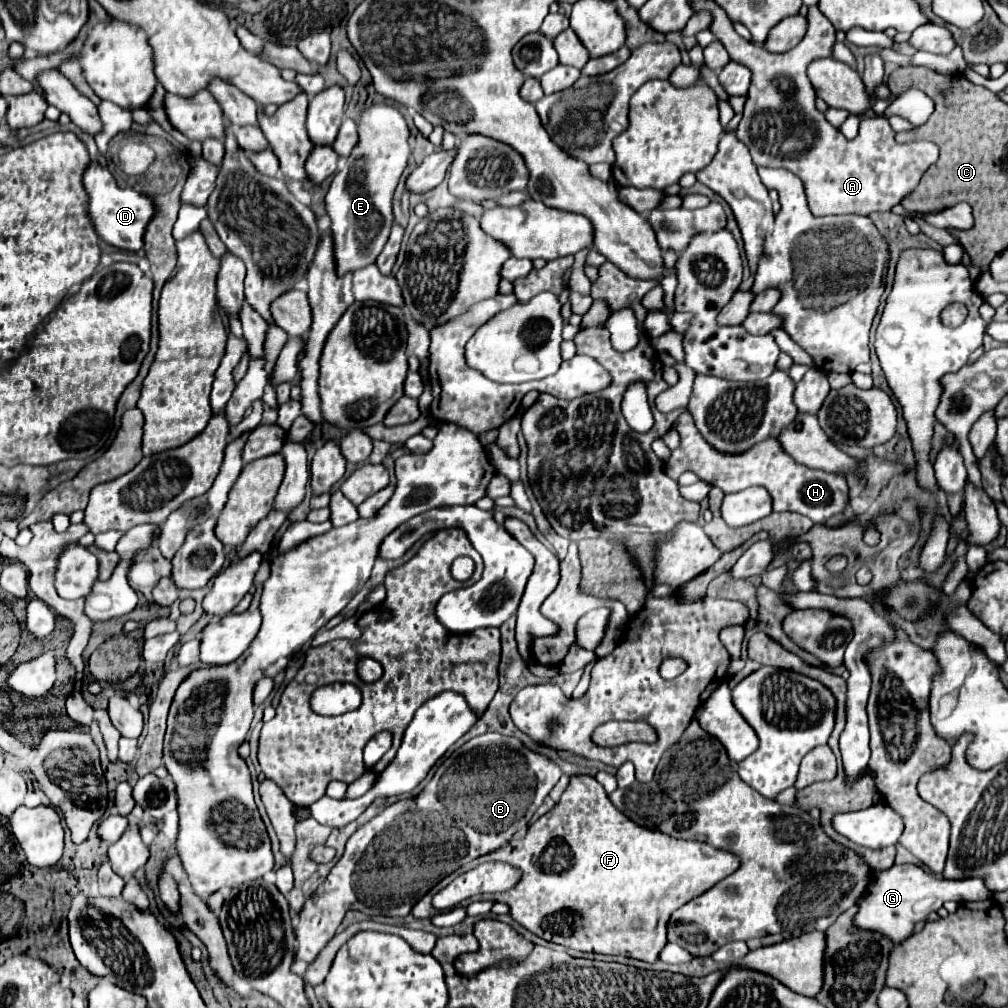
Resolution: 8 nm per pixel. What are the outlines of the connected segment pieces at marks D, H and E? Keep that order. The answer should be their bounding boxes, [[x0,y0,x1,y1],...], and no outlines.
[[84,163,156,251],[666,409,850,523],[326,107,410,277]]

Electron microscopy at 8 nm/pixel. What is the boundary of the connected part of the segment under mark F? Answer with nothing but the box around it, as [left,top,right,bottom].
[482,775,740,963]

